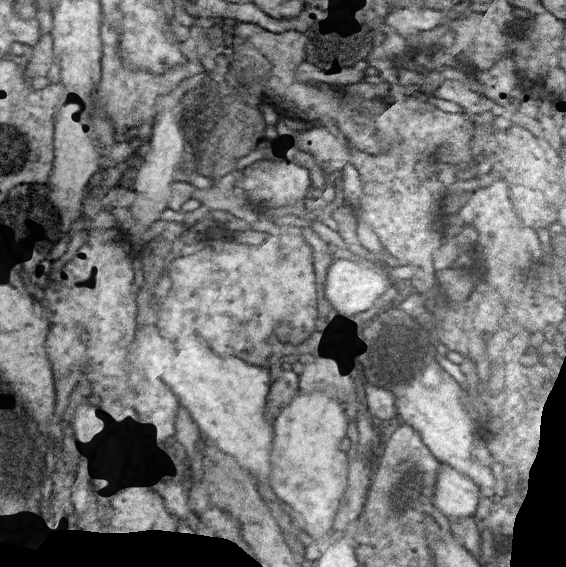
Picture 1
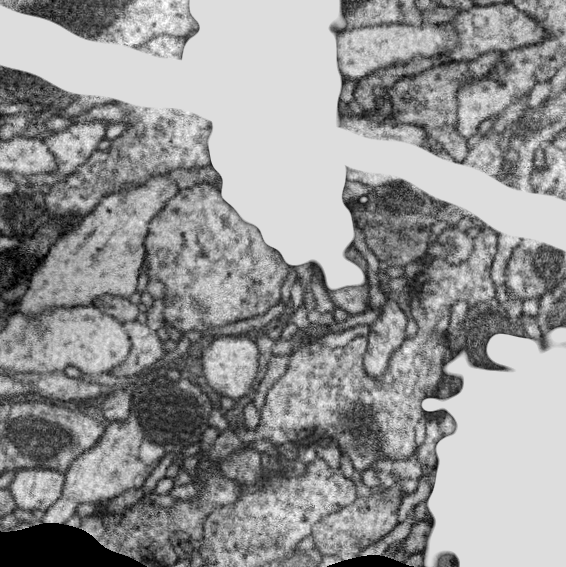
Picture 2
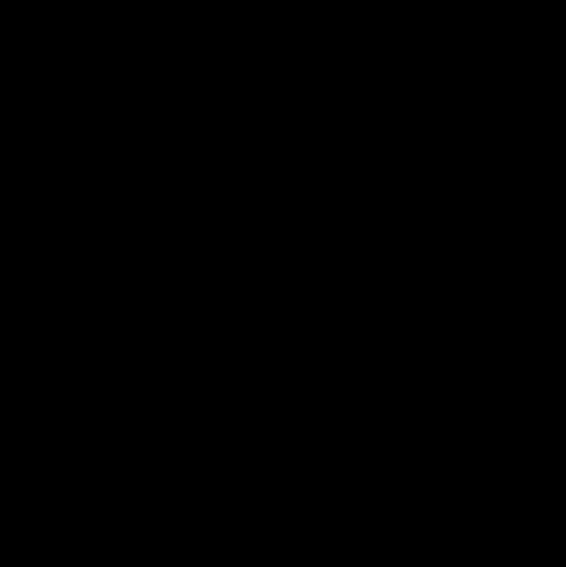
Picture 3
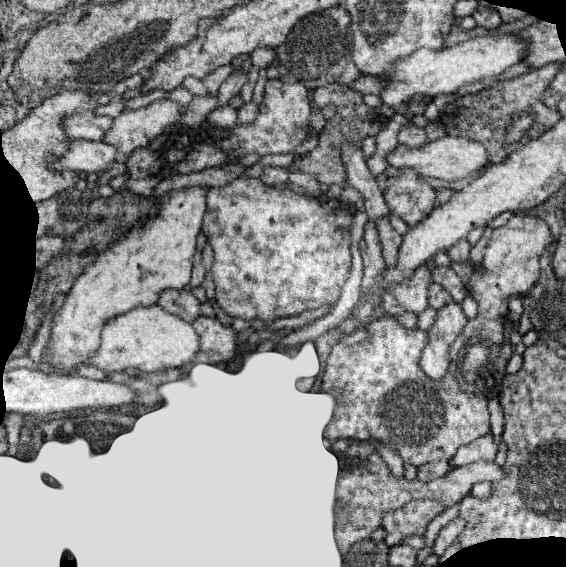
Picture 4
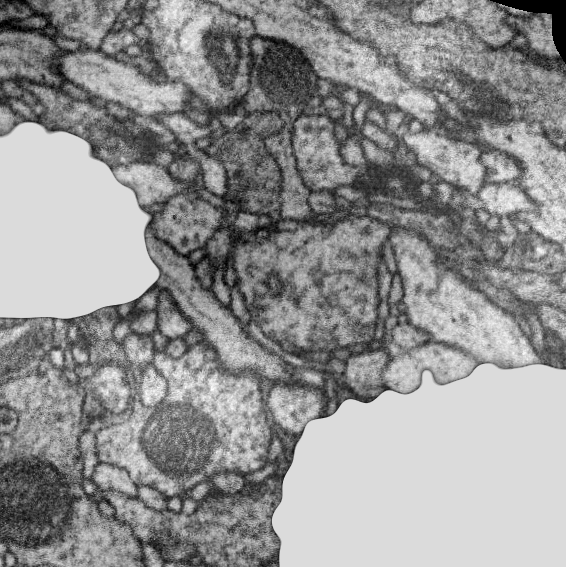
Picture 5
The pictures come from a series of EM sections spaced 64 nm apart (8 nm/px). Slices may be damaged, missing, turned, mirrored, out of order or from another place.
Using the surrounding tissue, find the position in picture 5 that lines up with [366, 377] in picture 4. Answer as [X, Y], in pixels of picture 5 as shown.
[223, 406]

